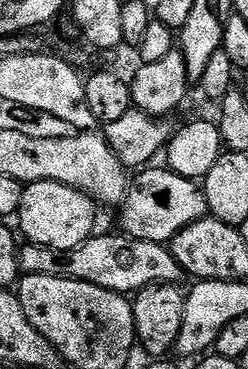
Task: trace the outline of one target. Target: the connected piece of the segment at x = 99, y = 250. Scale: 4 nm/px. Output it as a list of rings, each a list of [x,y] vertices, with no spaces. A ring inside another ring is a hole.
[[[92,235],[88,241],[72,249],[24,244],[19,250],[20,270],[26,275],[57,275],[61,279],[77,279],[124,295],[134,295],[150,285],[174,285],[184,280],[183,269],[177,259],[173,259],[167,245],[149,243],[145,239],[133,239],[126,235],[99,236]]]

